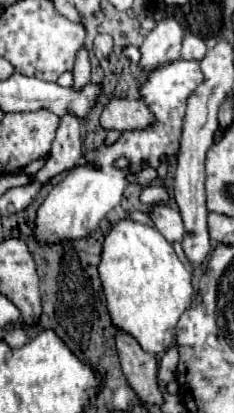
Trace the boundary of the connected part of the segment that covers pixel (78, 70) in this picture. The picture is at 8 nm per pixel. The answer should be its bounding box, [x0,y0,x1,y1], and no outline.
[74,49,90,91]

